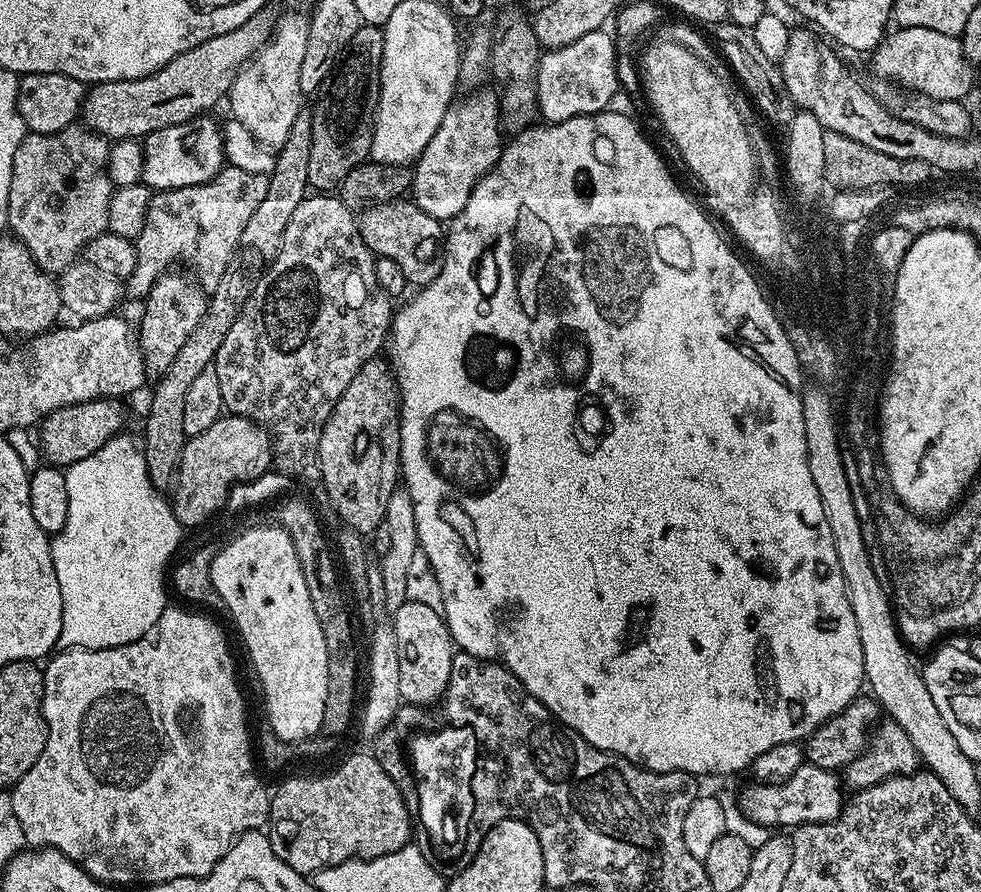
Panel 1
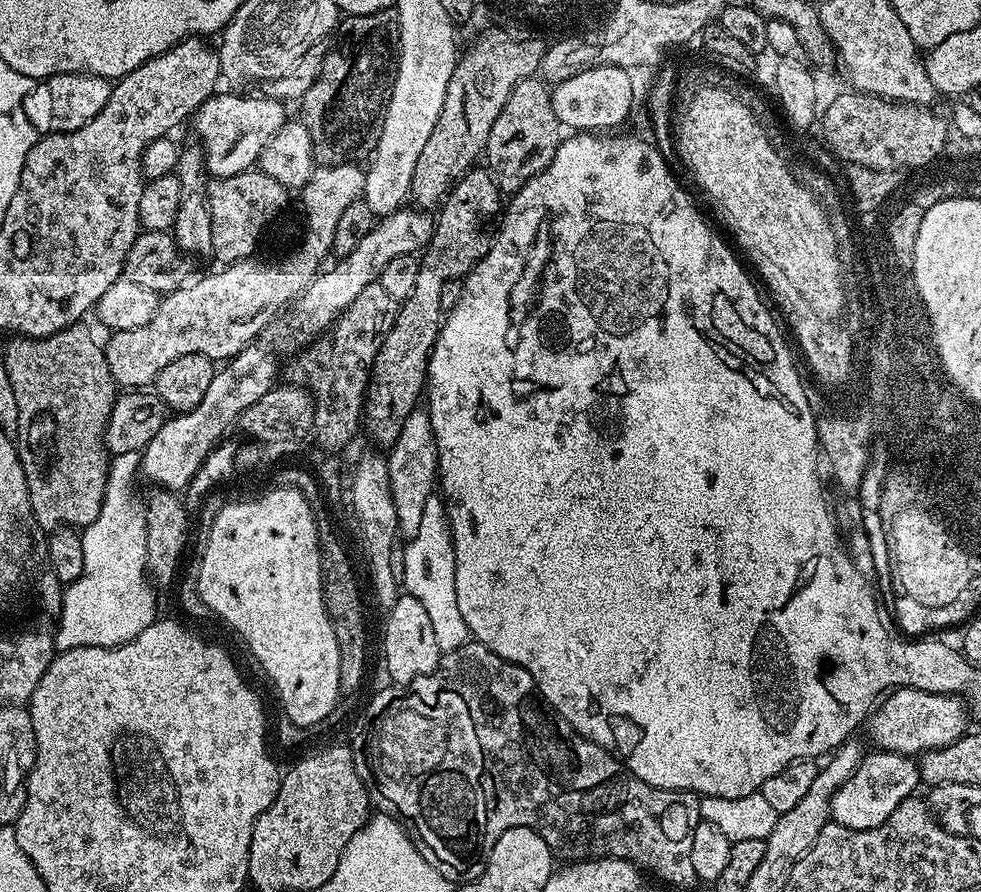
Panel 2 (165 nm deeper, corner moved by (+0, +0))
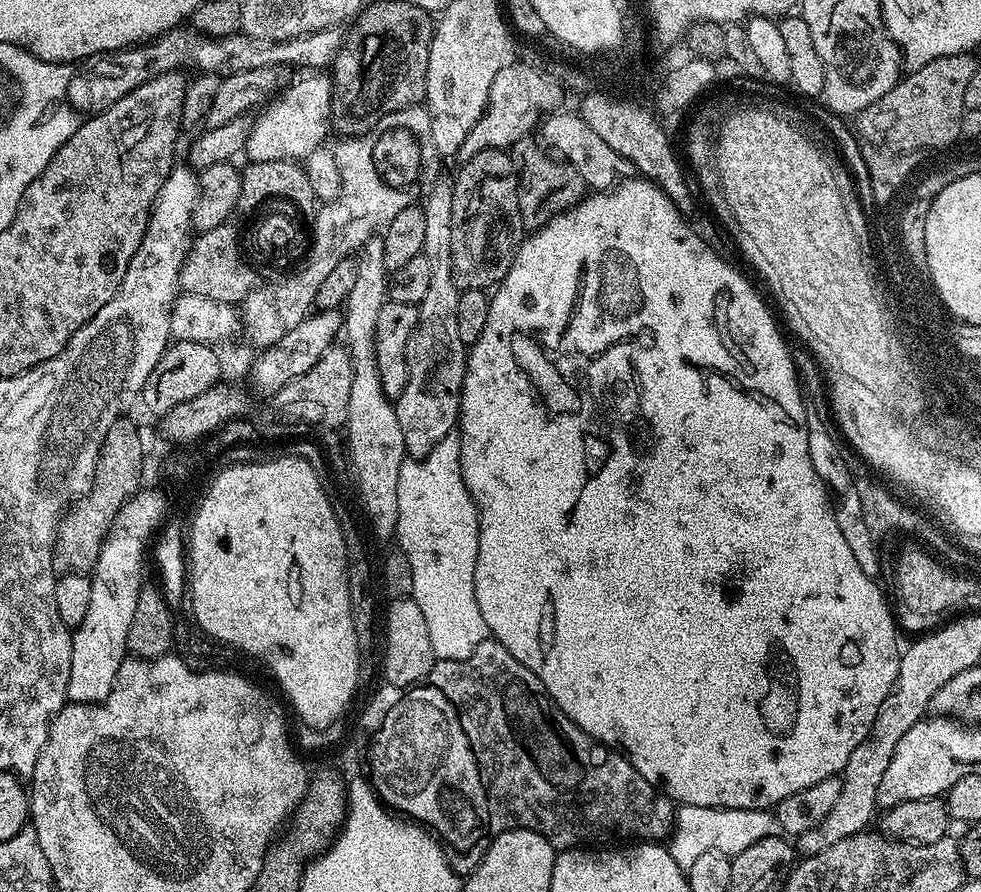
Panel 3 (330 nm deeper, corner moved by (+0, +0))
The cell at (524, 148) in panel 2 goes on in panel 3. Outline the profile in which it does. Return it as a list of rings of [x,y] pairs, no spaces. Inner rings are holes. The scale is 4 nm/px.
[[[525,138],[513,144],[510,149],[512,163],[515,164],[518,173],[518,206],[522,222],[528,230],[542,227],[558,212],[567,212],[586,195],[586,185],[578,170],[574,170],[574,166],[570,166],[563,159],[553,158],[539,143],[537,144],[532,138]]]

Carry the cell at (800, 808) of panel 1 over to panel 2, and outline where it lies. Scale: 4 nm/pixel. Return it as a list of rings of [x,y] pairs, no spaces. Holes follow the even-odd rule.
[[[872,750],[863,762],[832,793],[831,819],[850,830],[870,830],[882,826],[901,802],[909,799],[916,787],[921,787],[920,770],[917,761],[910,756],[899,756],[897,752]]]

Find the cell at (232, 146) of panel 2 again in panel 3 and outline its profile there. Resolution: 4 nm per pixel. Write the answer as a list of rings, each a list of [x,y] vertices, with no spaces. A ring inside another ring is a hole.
[[[308,74],[297,84],[289,83],[267,105],[268,109],[248,129],[248,141],[244,152],[252,162],[274,162],[275,160],[307,161],[314,150],[325,143],[332,128],[332,80],[324,74]]]

